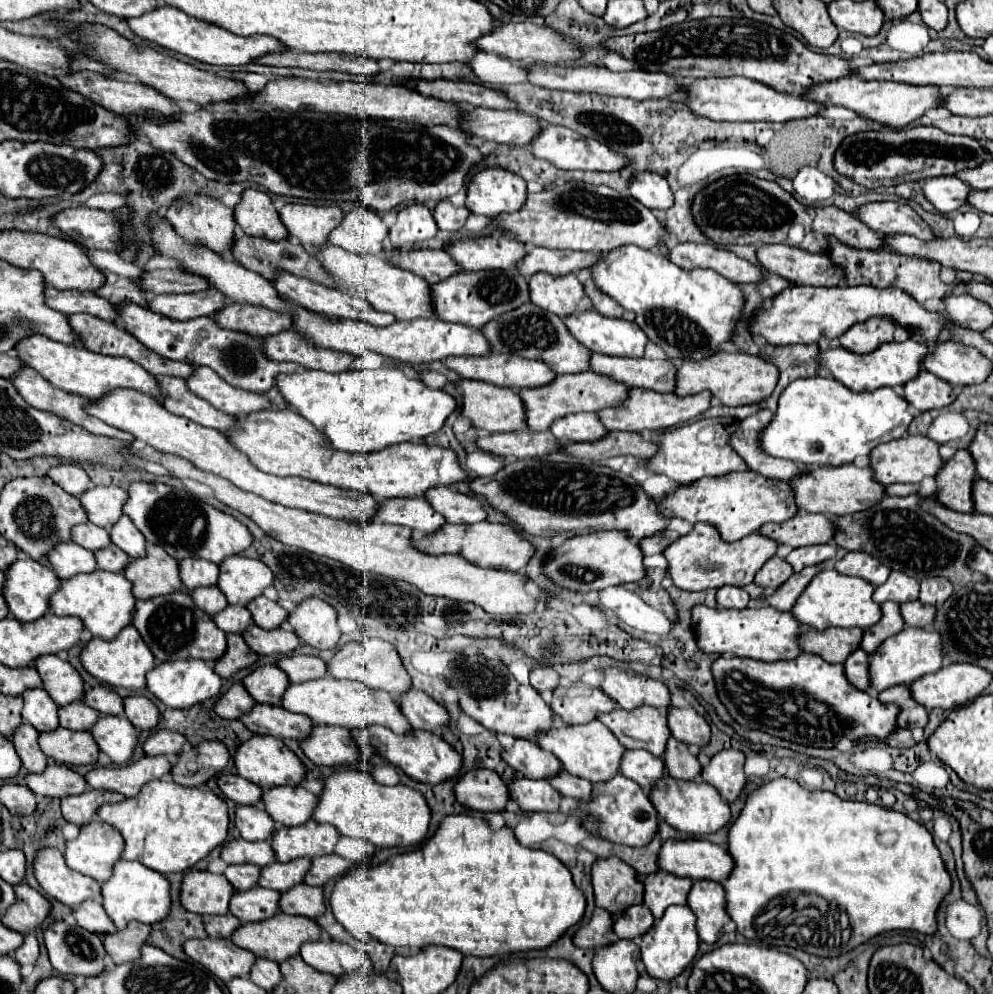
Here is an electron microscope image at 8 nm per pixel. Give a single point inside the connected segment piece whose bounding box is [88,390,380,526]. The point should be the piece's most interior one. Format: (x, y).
(148, 420)

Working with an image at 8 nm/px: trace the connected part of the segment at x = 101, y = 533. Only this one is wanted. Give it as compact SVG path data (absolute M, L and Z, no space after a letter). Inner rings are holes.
M92 522L74 526L72 528L72 542L80 544L82 548L92 550L92 552L96 552L96 550L100 550L100 548L104 548L104 546L110 544L108 532L104 528L100 528L100 526L92 524Z

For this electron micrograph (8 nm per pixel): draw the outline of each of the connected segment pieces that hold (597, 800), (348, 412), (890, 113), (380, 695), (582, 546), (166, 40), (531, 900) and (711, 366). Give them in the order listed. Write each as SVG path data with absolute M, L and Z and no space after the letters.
M616 774L606 782L594 782L592 798L580 800L578 808L570 812L570 816L576 816L586 832L624 846L646 846L658 830L658 814L648 794L636 782L624 778L622 774Z
M378 368L378 370L348 370L348 372L322 372L322 370L300 370L294 374L278 376L278 390L286 398L290 406L294 406L308 422L312 422L336 450L342 452L380 452L388 446L402 444L416 438L426 438L442 428L444 420L456 410L458 402L444 390L432 390L424 386L416 378L406 378L406 374L398 368Z
M848 76L848 78L818 84L812 90L808 90L808 94L804 96L822 104L850 108L854 112L868 116L870 120L876 120L894 128L904 128L906 124L924 116L926 110L938 108L944 102L944 94L940 92L938 86L912 86L912 84L896 84L896 82L880 82L880 80L862 80L860 76L854 76L854 78Z
M322 676L310 682L290 684L282 698L282 708L298 714L306 714L316 724L328 724L328 726L344 726L348 730L364 728L372 724L380 724L390 728L392 732L404 734L410 730L408 722L400 718L400 710L396 710L396 700L382 690L370 690L362 682L356 680L336 680L332 676Z
M606 530L606 532L592 532L586 536L568 538L560 548L558 554L552 556L544 568L548 578L562 588L574 592L590 592L590 590L604 590L608 586L618 586L626 582L640 582L646 576L642 564L642 550L636 540L622 530Z
M160 6L158 10L152 10L144 16L128 20L128 24L144 40L150 40L158 46L180 52L188 58L198 60L198 62L216 64L216 66L244 66L244 64L250 64L252 60L256 60L264 54L284 50L284 46L276 38L270 38L270 36L248 36L248 38L236 36L236 34L228 32L226 28L220 28L212 22L192 18L186 12L172 8L172 6Z
M450 814L440 822L434 836L430 840L422 842L420 846L416 846L412 852L392 856L390 860L386 860L384 864L378 864L378 866L358 864L358 866L354 866L354 870L348 870L342 878L336 880L336 884L332 888L330 906L332 906L332 912L334 912L336 920L348 932L354 934L354 930L360 930L360 932L366 932L372 938L376 938L384 944L390 944L390 946L408 946L410 950L416 952L416 950L422 950L424 946L436 944L436 946L454 948L454 950L462 952L464 956L496 956L496 954L526 952L526 950L538 950L538 948L550 946L570 926L574 926L576 922L582 920L582 914L584 914L584 908L586 908L586 898L584 898L582 890L576 890L576 886L572 882L572 874L568 874L568 870L564 870L564 864L558 858L552 858L552 854L548 854L544 850L534 850L534 848L522 846L514 838L514 832L508 826L504 826L500 830L492 830L488 826L488 822L482 820L482 818L474 818L474 816L466 816L466 814Z
M720 352L714 354L712 358L700 360L700 362L682 362L678 366L678 378L676 378L676 394L688 396L688 394L698 394L702 390L710 390L714 398L718 398L726 406L746 406L746 404L758 404L774 392L776 384L780 378L780 370L752 354L740 354L740 352Z

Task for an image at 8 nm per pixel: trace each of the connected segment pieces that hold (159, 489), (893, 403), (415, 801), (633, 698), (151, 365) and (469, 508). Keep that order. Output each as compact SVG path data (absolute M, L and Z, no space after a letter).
M132 482L128 488L124 514L144 534L148 544L162 546L174 560L192 556L220 564L224 558L246 550L252 542L248 528L234 516L216 510L198 498L192 498L192 494L182 488L162 482Z
M822 376L800 378L782 392L778 412L760 436L760 448L804 466L842 466L854 462L856 456L868 456L880 442L902 438L912 420L908 402L894 388L852 392Z
M346 768L324 778L324 790L312 812L316 822L332 824L342 836L368 840L372 846L416 846L428 834L430 808L424 796L408 786L382 786L368 772Z
M602 668L604 680L600 682L600 690L604 690L616 704L626 710L632 710L640 704L654 706L654 708L668 708L670 706L670 692L664 682L652 680L644 674L630 676L622 668Z
M72 314L70 324L72 324L74 332L78 334L78 345L84 346L84 348L92 350L92 352L98 352L98 354L130 358L132 362L140 364L142 368L146 368L150 374L154 374L158 378L160 376L178 376L178 378L188 380L192 376L192 372L194 372L194 366L188 364L188 362L168 362L166 358L156 358L156 354L152 354L152 350L144 350L144 346L140 346L140 342L136 338L132 338L132 334L128 334L126 330L122 330L120 326L116 326L112 322L104 322L104 320L96 318L96 316L90 316L90 314Z
M446 486L432 490L432 494L428 494L428 502L436 512L444 514L450 524L474 524L486 520L486 510L474 496L454 492Z

